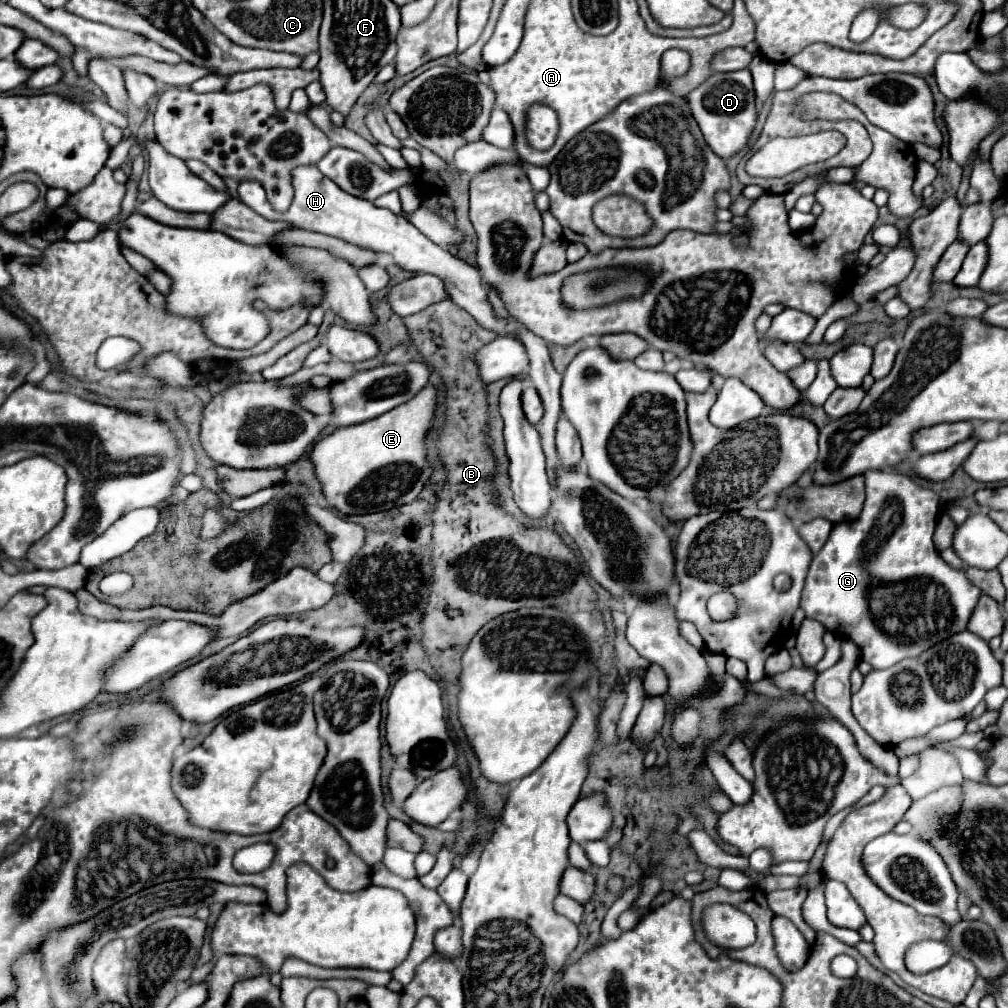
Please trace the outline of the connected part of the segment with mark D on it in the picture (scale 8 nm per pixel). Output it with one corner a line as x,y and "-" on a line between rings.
741,69
733,73
713,73
705,83
695,87
687,95
687,101
705,141
721,159
729,159
741,147
745,147
757,121
755,91
749,69

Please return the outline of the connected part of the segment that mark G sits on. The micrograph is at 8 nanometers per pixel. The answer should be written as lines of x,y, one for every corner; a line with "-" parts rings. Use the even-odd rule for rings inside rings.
869,471
865,475
865,491
867,499
859,519
837,523
823,549
813,557
801,595
801,609
809,619
819,621
829,631
853,639
861,651
861,659
873,669
889,669
903,659
919,657
925,649
937,645
937,641
965,631
983,593
967,579
967,567
955,569
947,565
933,545
933,531
941,511
941,501
935,491
919,487
907,475
887,471
-
925,613
933,615
935,631
905,631
907,623
919,615
925,617

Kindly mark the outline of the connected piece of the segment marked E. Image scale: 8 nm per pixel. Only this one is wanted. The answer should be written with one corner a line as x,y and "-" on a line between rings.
427,385
413,399
383,413
381,417
375,417
375,419
359,423
359,425
339,427
331,435
317,441
313,447
311,459
315,463
315,473
317,473
319,481
323,483
323,493
325,493
327,501
343,515
387,511
387,509
401,507
405,503
415,501
433,473
433,469
429,467
427,435
433,429
435,407
437,407
437,387

